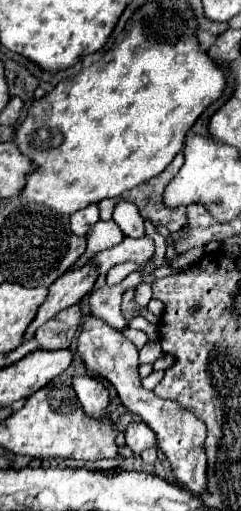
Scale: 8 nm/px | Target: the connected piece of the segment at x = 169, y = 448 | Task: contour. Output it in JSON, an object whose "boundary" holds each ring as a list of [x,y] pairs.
{"boundary":[[[90,316],[80,332],[78,338],[78,354],[86,364],[86,370],[106,378],[116,390],[122,404],[138,414],[158,436],[158,448],[166,454],[172,472],[180,484],[184,484],[192,494],[208,492],[208,478],[206,478],[206,454],[204,454],[204,440],[206,440],[206,426],[188,410],[172,400],[158,398],[152,390],[146,390],[140,384],[138,376],[138,350],[136,346],[122,336],[122,332],[112,330],[108,324],[100,322],[96,316]]]}

